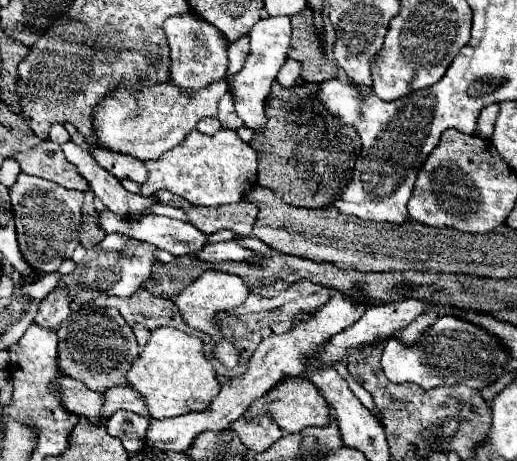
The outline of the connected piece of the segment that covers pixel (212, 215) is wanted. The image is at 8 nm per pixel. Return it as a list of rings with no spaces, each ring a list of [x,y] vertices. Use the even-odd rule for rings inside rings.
[[[160,190],[156,192],[156,198],[162,204],[168,206],[176,206],[182,208],[184,212],[188,212],[190,222],[202,230],[204,234],[214,234],[218,230],[230,228],[236,232],[236,236],[250,236],[254,220],[256,220],[256,204],[240,200],[236,204],[230,206],[218,206],[218,208],[206,208],[206,206],[194,206],[190,202],[186,202],[184,198],[168,192],[168,190]]]

